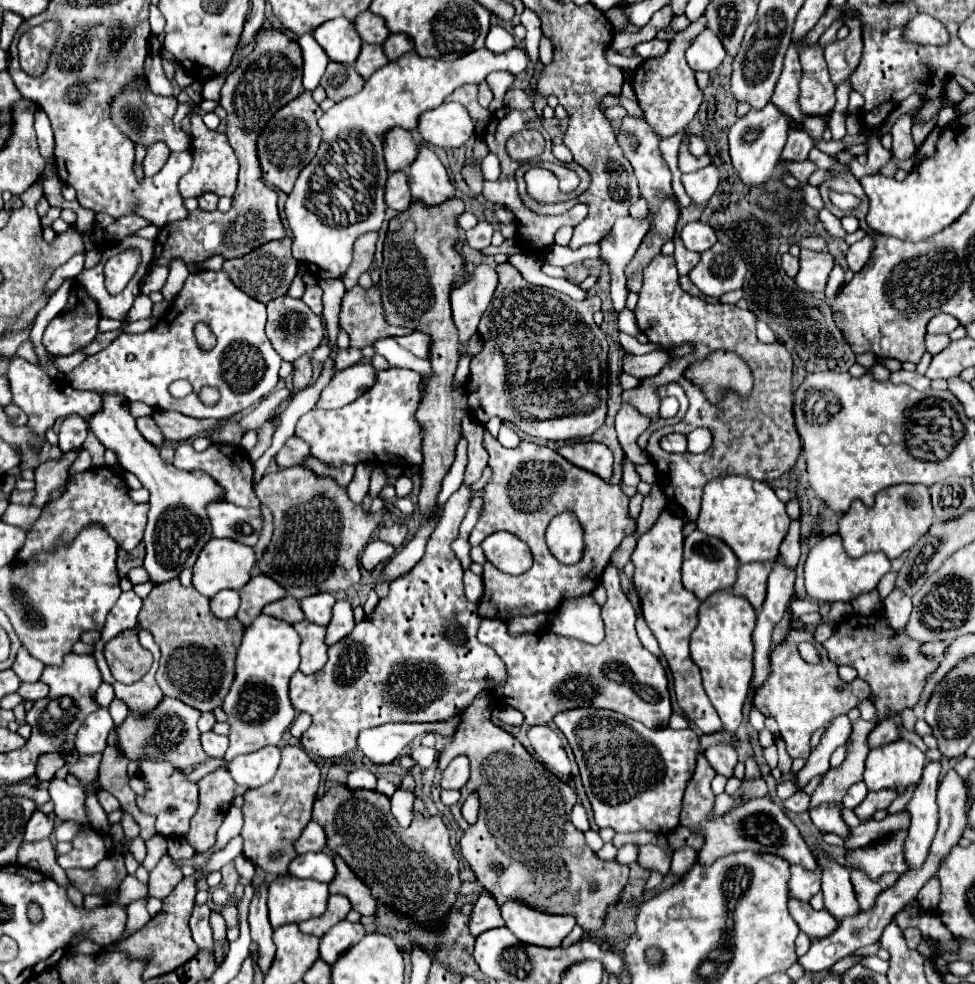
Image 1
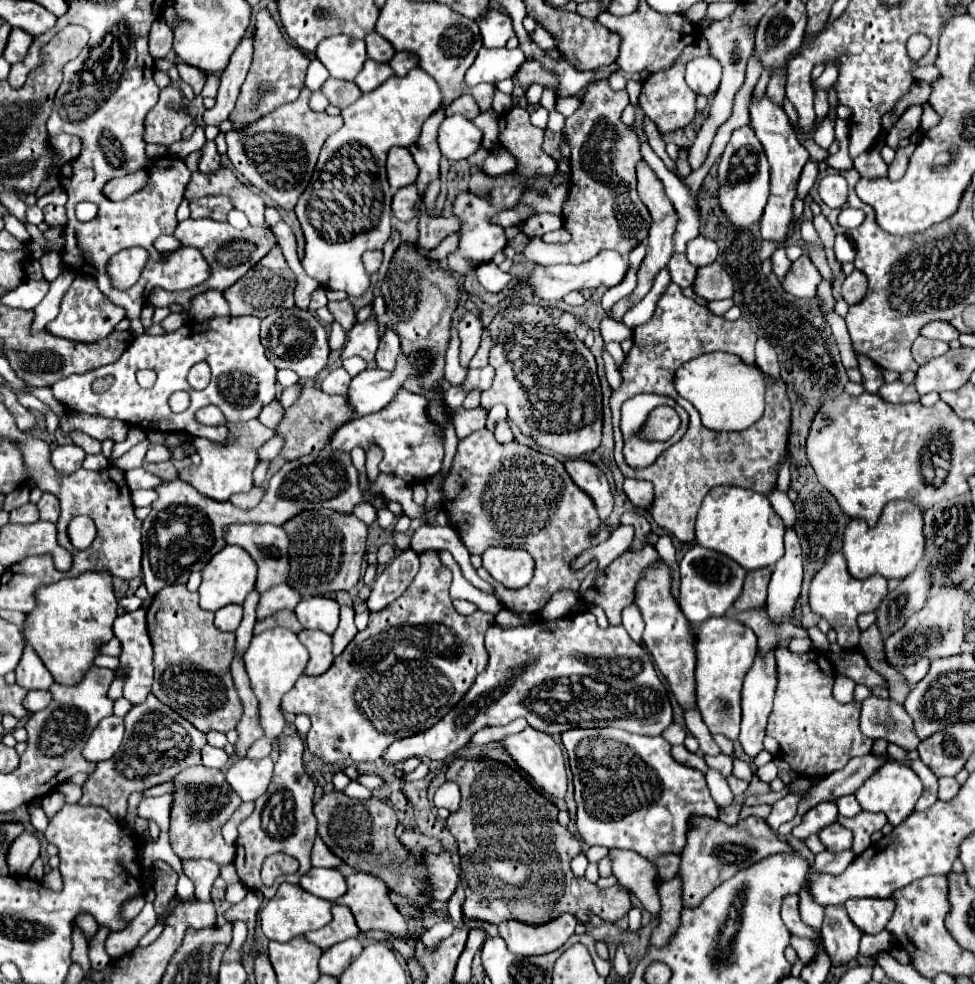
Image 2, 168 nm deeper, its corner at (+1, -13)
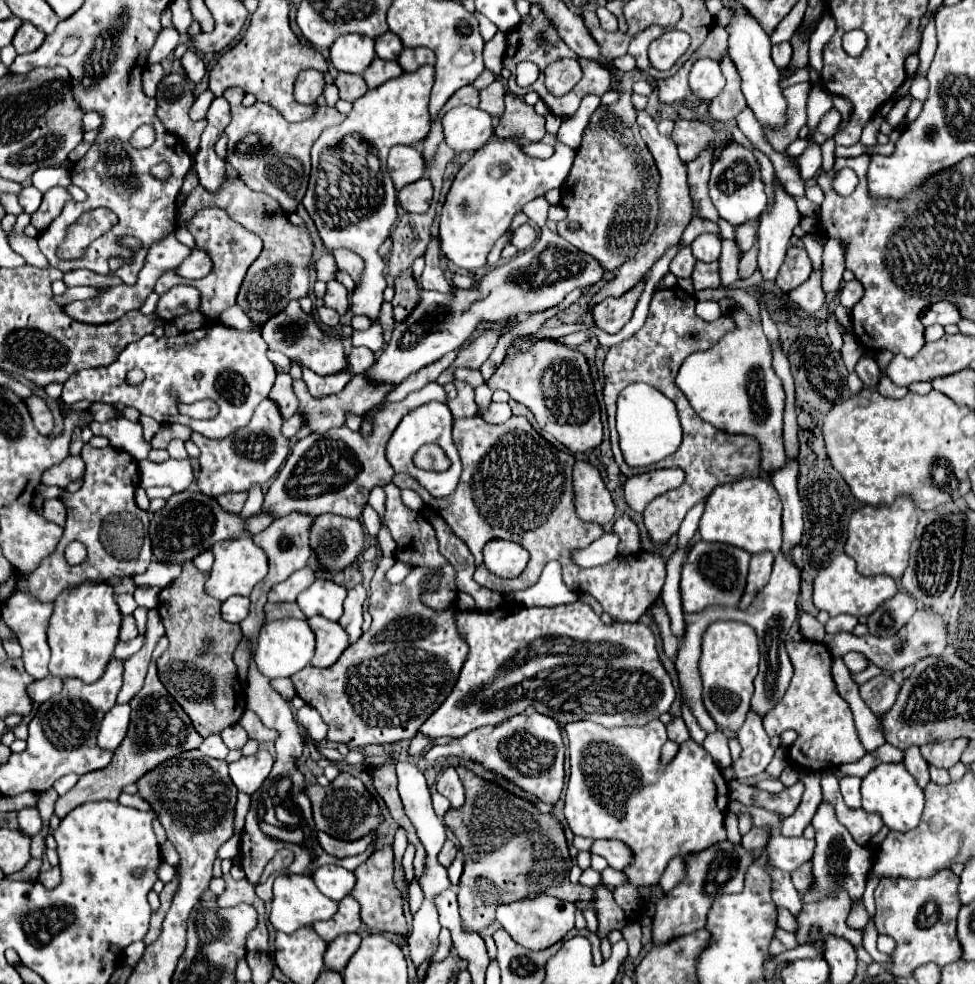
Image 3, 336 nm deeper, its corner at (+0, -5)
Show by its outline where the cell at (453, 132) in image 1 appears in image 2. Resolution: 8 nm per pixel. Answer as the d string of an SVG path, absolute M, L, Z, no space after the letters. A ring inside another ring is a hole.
M451 115L445 117L441 123L437 143L443 157L447 157L449 161L459 161L467 159L479 149L481 137L483 133L469 119L461 115Z

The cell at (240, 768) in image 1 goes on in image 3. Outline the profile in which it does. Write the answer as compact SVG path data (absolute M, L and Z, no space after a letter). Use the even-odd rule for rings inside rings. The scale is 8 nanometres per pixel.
M258 751L250 757L240 757L230 763L230 779L238 787L238 791L252 795L264 779L270 775L274 765L274 757L268 751Z

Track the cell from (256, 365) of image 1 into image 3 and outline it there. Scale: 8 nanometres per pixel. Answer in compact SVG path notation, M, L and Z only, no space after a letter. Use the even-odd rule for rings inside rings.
M216 323L176 337L156 339L154 335L146 335L140 341L130 343L112 365L74 373L74 377L64 383L62 401L66 405L78 401L122 401L124 405L136 407L142 415L154 417L158 423L180 423L214 439L228 437L236 433L236 429L248 425L254 409L268 397L274 385L276 367L268 361L266 349L268 345L258 331L244 333ZM134 367L146 373L146 379L140 385L126 383L126 373ZM196 373L202 377L194 379ZM198 399L212 399L220 409L218 415L208 421L196 421L178 413L176 401L194 403Z

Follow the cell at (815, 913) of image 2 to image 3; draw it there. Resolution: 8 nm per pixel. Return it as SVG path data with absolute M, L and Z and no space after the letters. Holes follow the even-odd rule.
M810 861L804 863L804 865L800 865L800 867L792 873L792 883L794 883L794 887L798 889L798 893L806 893L806 891L808 891L808 887L810 887L810 883L812 883L812 865L810 865Z

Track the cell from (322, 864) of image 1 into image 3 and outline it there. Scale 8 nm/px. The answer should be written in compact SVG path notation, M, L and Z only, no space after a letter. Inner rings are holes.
M324 865L314 871L312 879L316 887L332 901L342 901L346 895L350 895L356 885L354 873L340 865Z

